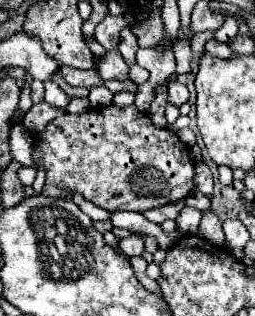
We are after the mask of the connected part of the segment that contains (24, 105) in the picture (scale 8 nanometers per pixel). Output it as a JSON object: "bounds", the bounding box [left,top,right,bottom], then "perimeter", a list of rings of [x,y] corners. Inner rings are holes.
{"bounds":[17,83,33,121],"perimeter":[[[25,83],[25,89],[21,91],[21,99],[19,99],[19,113],[21,113],[21,117],[17,119],[17,121],[21,121],[23,119],[23,115],[29,111],[33,107],[33,101],[31,101],[31,97],[29,97],[29,85]]]}

